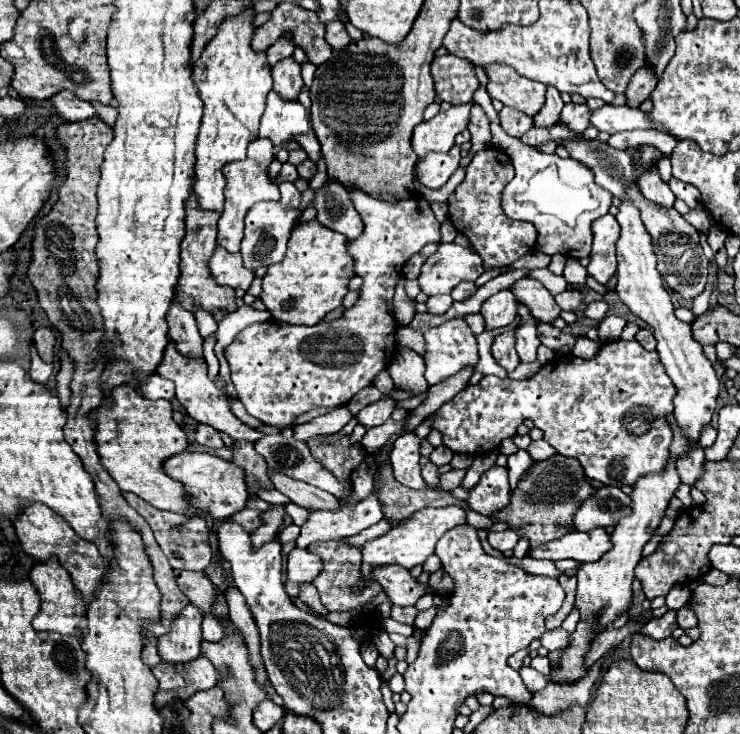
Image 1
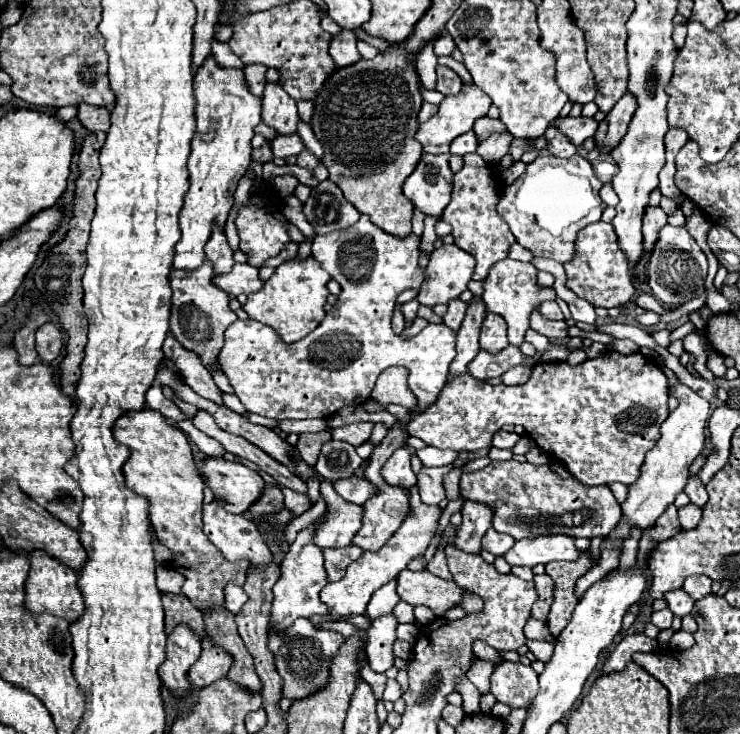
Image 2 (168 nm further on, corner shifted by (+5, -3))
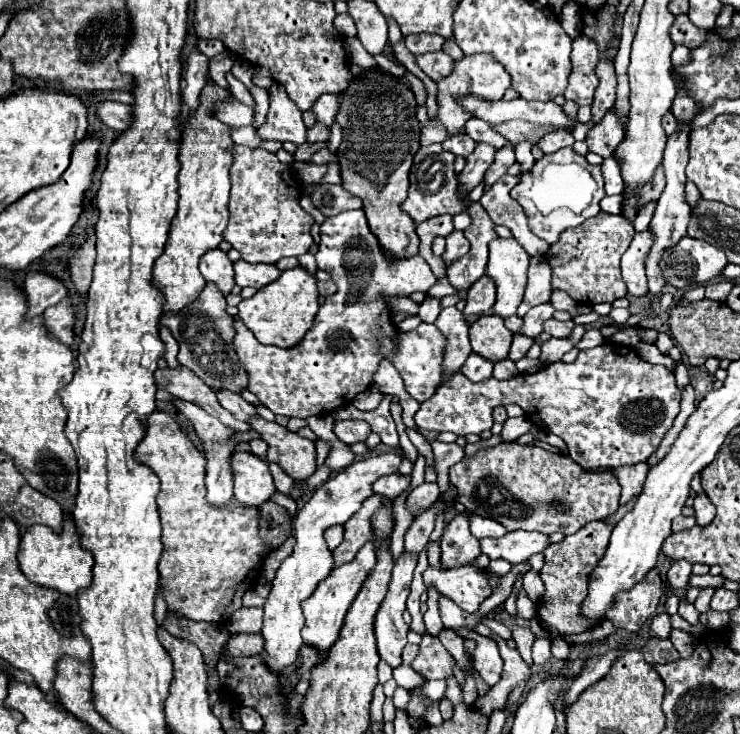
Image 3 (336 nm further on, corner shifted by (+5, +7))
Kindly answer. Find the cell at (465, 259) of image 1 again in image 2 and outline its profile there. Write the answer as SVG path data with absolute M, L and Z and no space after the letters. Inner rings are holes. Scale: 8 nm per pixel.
M442 245L440 249L434 249L426 267L426 279L422 281L416 299L422 305L434 307L460 297L472 281L474 267L474 257L456 245Z

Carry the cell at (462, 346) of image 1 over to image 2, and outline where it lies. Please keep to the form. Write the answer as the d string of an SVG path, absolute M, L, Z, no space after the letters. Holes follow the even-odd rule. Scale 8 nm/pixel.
M360 215L360 219L346 231L332 231L324 237L314 237L312 255L322 263L322 267L342 285L342 293L338 295L338 303L326 313L324 321L308 333L304 339L296 343L282 343L276 331L264 323L254 319L238 319L226 329L224 347L220 349L218 363L222 373L228 377L234 387L234 395L242 401L248 413L264 415L270 419L310 419L310 417L330 417L338 409L346 405L364 403L378 379L378 375L392 367L402 365L410 371L408 385L412 393L418 397L418 407L428 407L434 403L446 383L448 367L456 357L456 335L458 331L450 331L443 323L429 323L411 341L404 341L400 335L392 331L390 319L394 313L396 297L408 289L420 289L424 279L424 271L418 267L418 245L420 237L410 233L406 237L390 235L370 223L368 215Z

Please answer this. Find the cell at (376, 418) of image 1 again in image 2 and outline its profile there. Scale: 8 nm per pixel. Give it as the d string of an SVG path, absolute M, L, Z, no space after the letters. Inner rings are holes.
M352 423L352 425L344 425L338 429L332 429L332 437L338 441L346 441L350 445L362 445L364 441L370 439L374 423Z

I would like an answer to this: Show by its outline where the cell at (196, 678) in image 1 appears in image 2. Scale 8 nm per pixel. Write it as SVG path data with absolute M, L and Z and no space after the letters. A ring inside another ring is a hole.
M204 639L202 641L202 655L190 667L190 673L188 673L190 685L194 689L206 687L206 685L226 677L230 665L232 665L232 657L224 649L212 645L208 639Z

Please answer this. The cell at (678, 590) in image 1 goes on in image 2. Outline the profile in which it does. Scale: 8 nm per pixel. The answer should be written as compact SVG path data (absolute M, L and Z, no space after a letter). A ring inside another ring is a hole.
M668 607L662 609L662 611L652 613L652 623L654 623L658 629L670 629L672 619L674 619L674 615L672 615L672 611L670 611Z

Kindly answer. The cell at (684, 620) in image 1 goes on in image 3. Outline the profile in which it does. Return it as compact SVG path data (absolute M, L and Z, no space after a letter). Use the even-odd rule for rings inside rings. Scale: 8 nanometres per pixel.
M674 561L668 571L668 583L674 589L688 589L688 577L692 573L692 563L688 561Z

